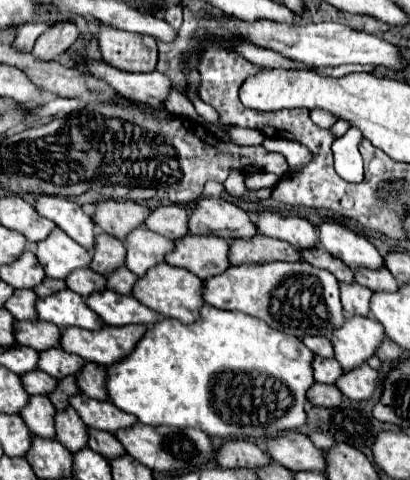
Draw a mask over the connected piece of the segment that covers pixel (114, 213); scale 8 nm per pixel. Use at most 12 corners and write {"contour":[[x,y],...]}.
{"contour":[[106,199],[94,203],[92,221],[126,239],[140,227],[148,207]]}

